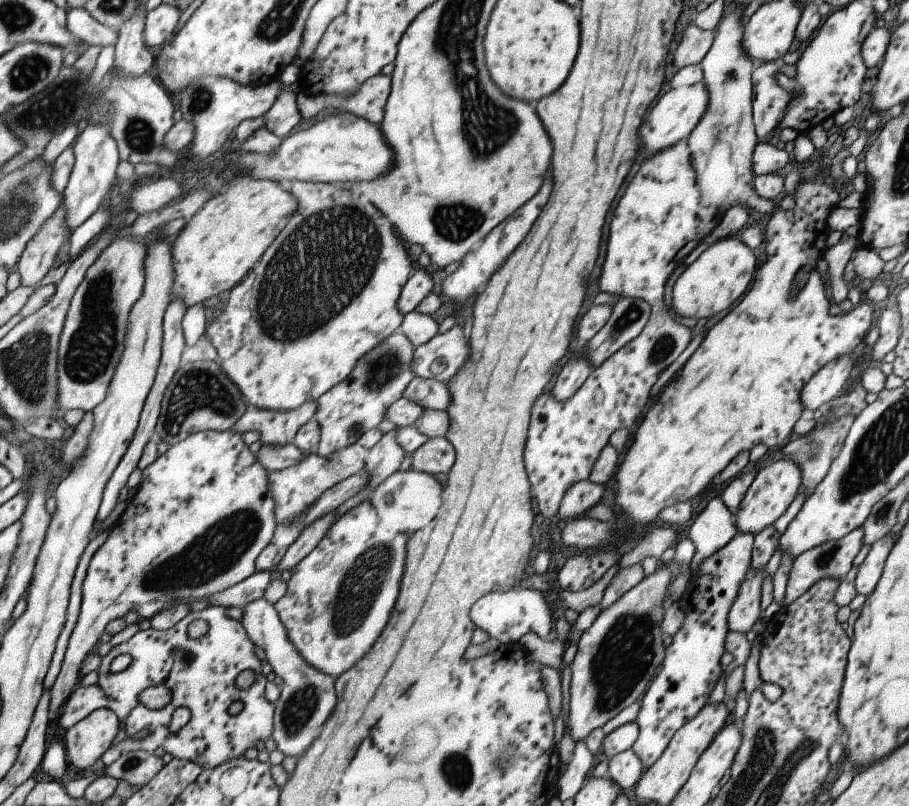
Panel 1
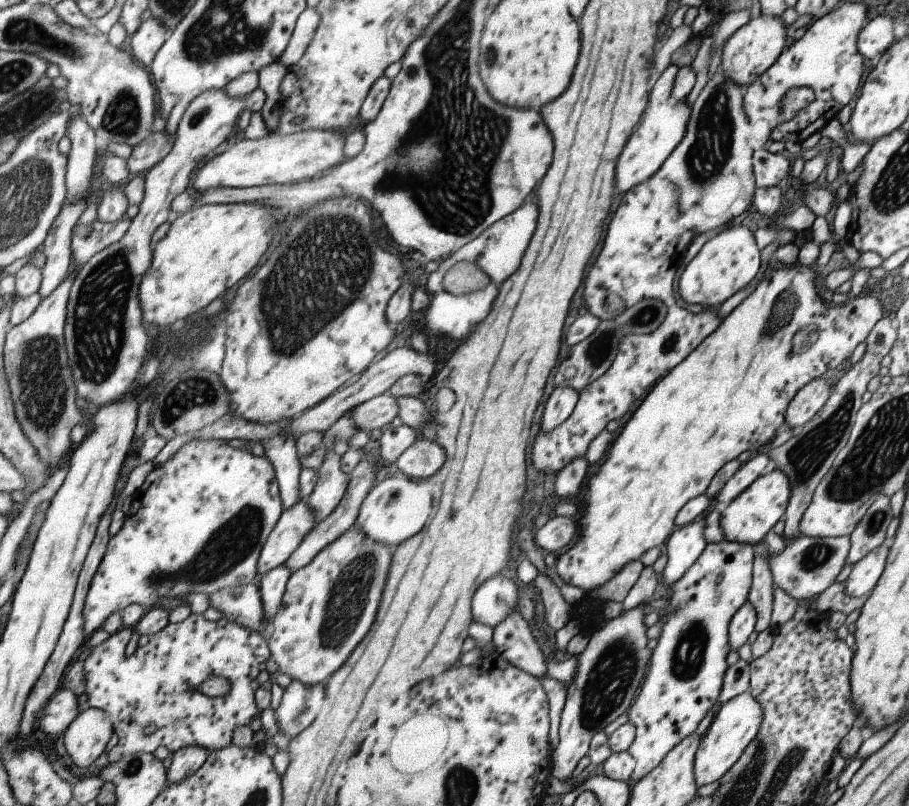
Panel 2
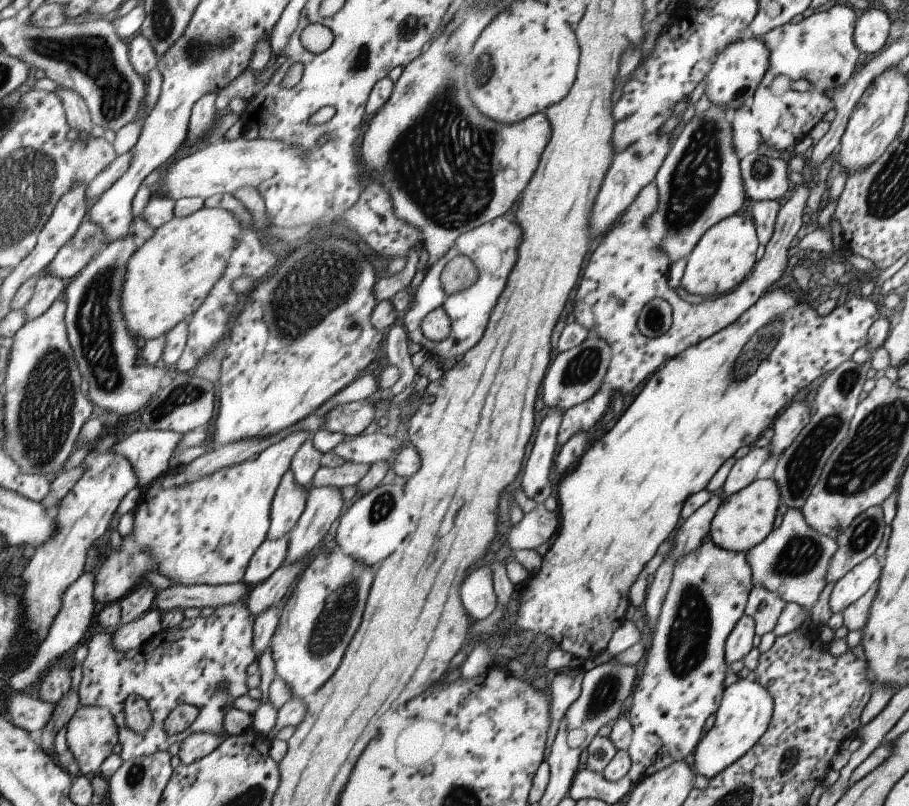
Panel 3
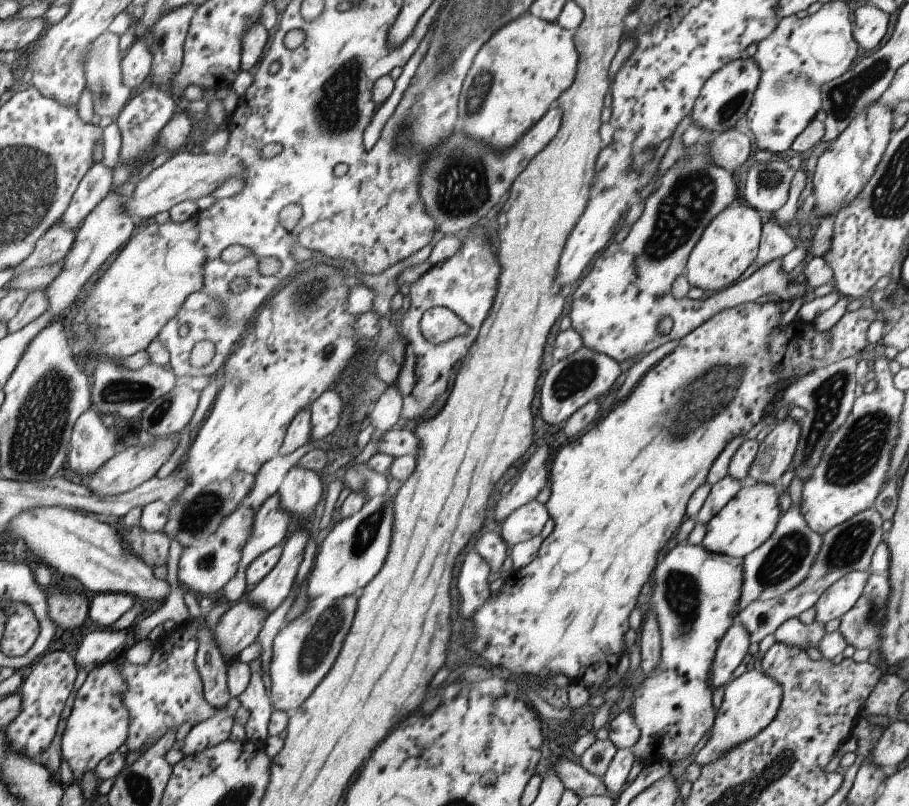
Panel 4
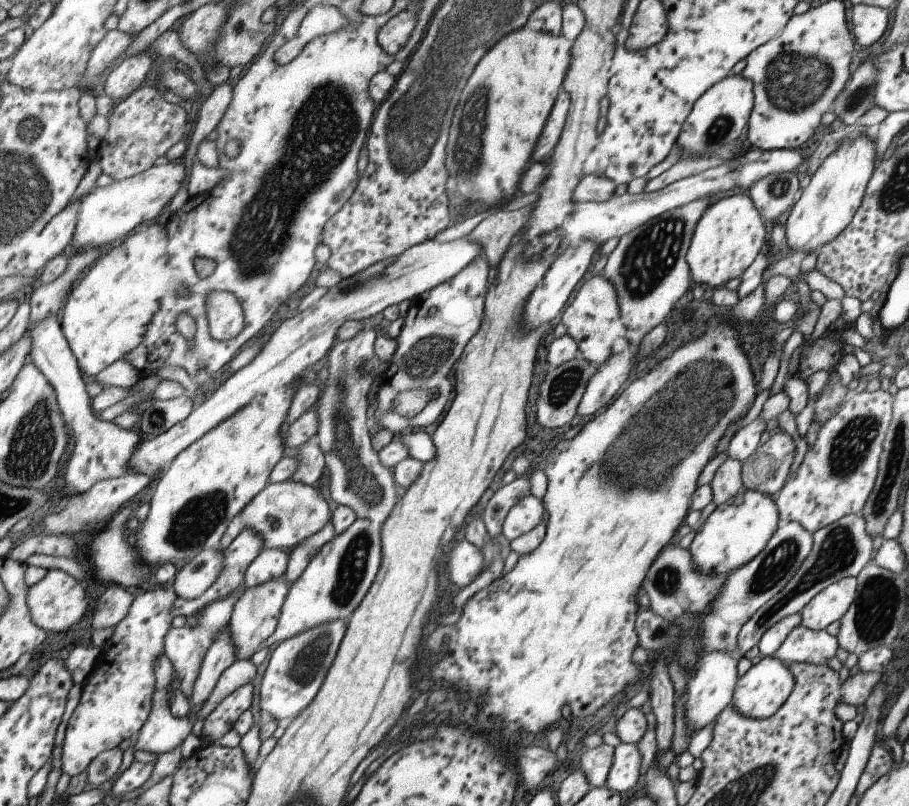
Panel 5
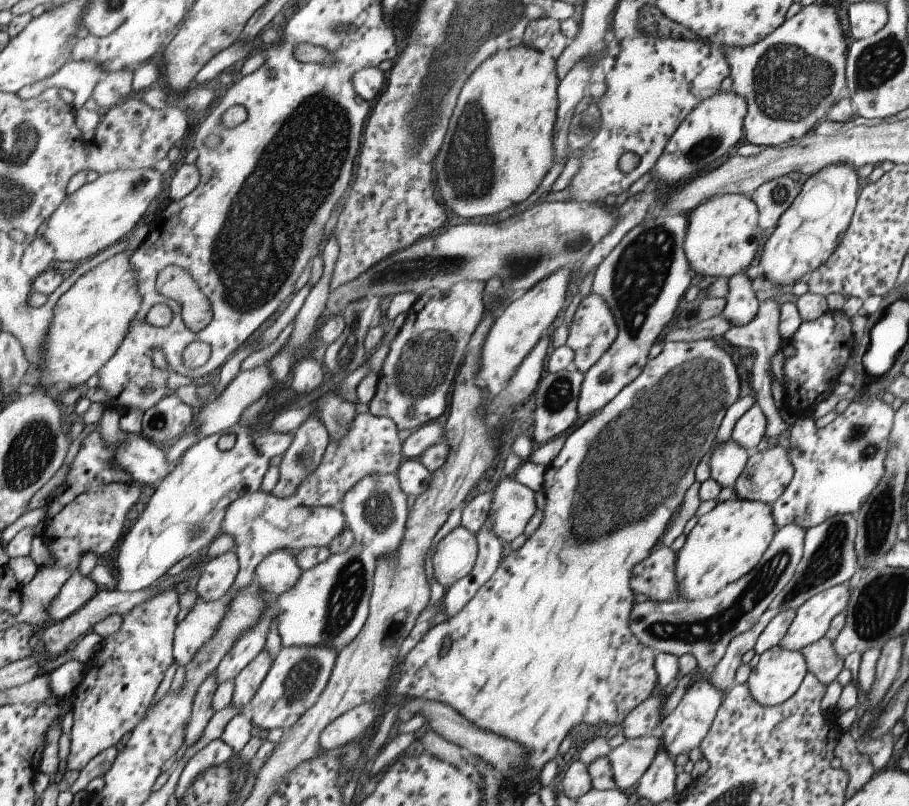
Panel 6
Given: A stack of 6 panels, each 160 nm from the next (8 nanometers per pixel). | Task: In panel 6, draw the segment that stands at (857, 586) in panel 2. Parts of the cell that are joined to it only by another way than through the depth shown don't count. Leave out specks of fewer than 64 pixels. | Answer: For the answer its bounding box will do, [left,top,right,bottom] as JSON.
[777,583,849,651]

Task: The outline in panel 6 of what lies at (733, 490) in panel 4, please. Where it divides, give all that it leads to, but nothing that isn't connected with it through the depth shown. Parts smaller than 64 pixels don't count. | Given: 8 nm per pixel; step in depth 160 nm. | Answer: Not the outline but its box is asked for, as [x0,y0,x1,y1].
[709,440,748,488]

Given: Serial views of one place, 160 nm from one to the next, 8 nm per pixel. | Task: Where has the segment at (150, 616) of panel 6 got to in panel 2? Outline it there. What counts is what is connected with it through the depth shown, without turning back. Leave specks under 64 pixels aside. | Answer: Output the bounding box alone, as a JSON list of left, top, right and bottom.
[63,708,112,767]

